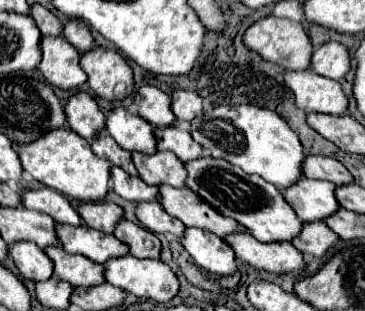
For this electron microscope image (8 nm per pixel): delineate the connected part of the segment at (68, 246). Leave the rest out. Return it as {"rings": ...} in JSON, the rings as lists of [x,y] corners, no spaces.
{"rings":[[[58,223],[56,235],[60,237],[60,245],[64,251],[84,255],[96,263],[106,263],[112,257],[128,255],[128,247],[122,241],[118,241],[114,235],[100,233],[86,225],[76,229],[76,227]]]}

